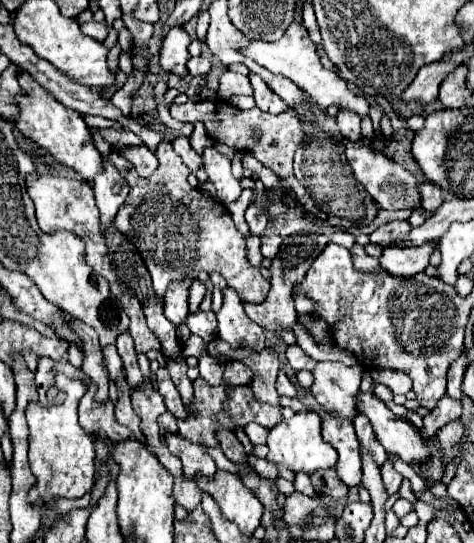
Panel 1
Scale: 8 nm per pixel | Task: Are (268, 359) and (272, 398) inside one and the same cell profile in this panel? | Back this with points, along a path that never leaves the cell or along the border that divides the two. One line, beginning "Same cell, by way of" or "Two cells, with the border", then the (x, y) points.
Same cell, by way of (266, 378)

